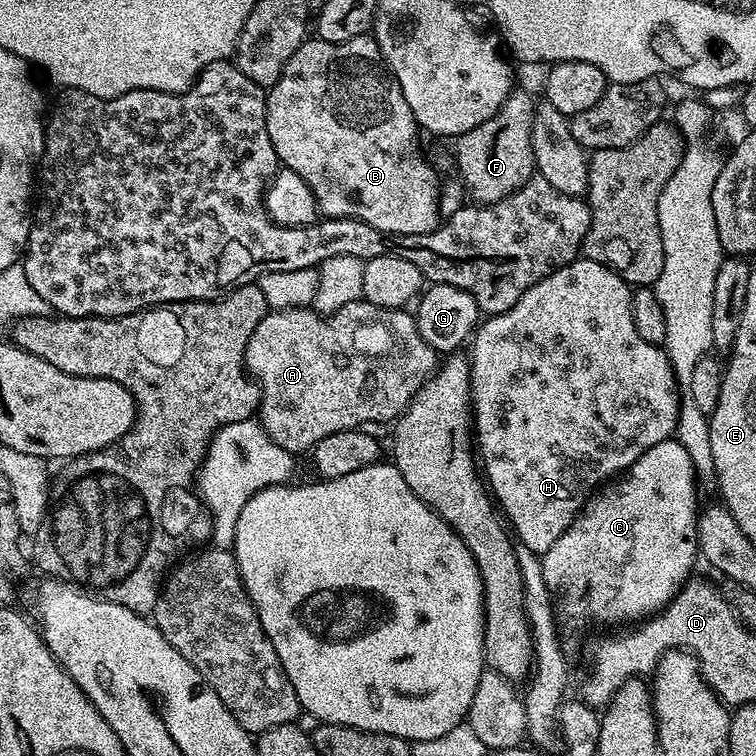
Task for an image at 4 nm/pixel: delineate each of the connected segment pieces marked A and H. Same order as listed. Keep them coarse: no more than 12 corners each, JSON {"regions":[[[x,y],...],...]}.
{"regions":[[[404,308],[270,310],[244,366],[307,453],[395,421],[438,353]],[[577,258],[471,337],[487,487],[537,554],[675,433],[630,285]]]}

